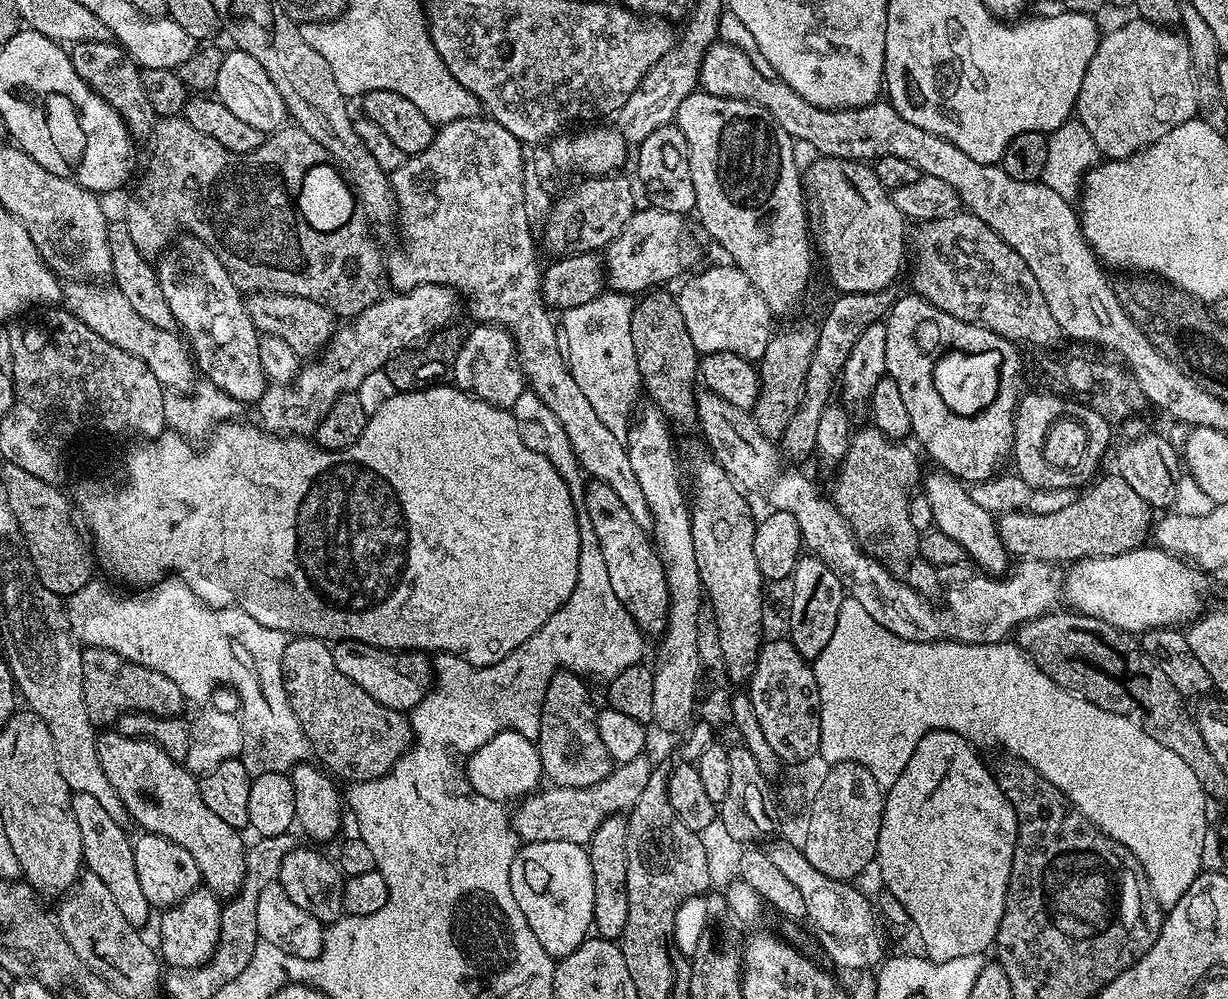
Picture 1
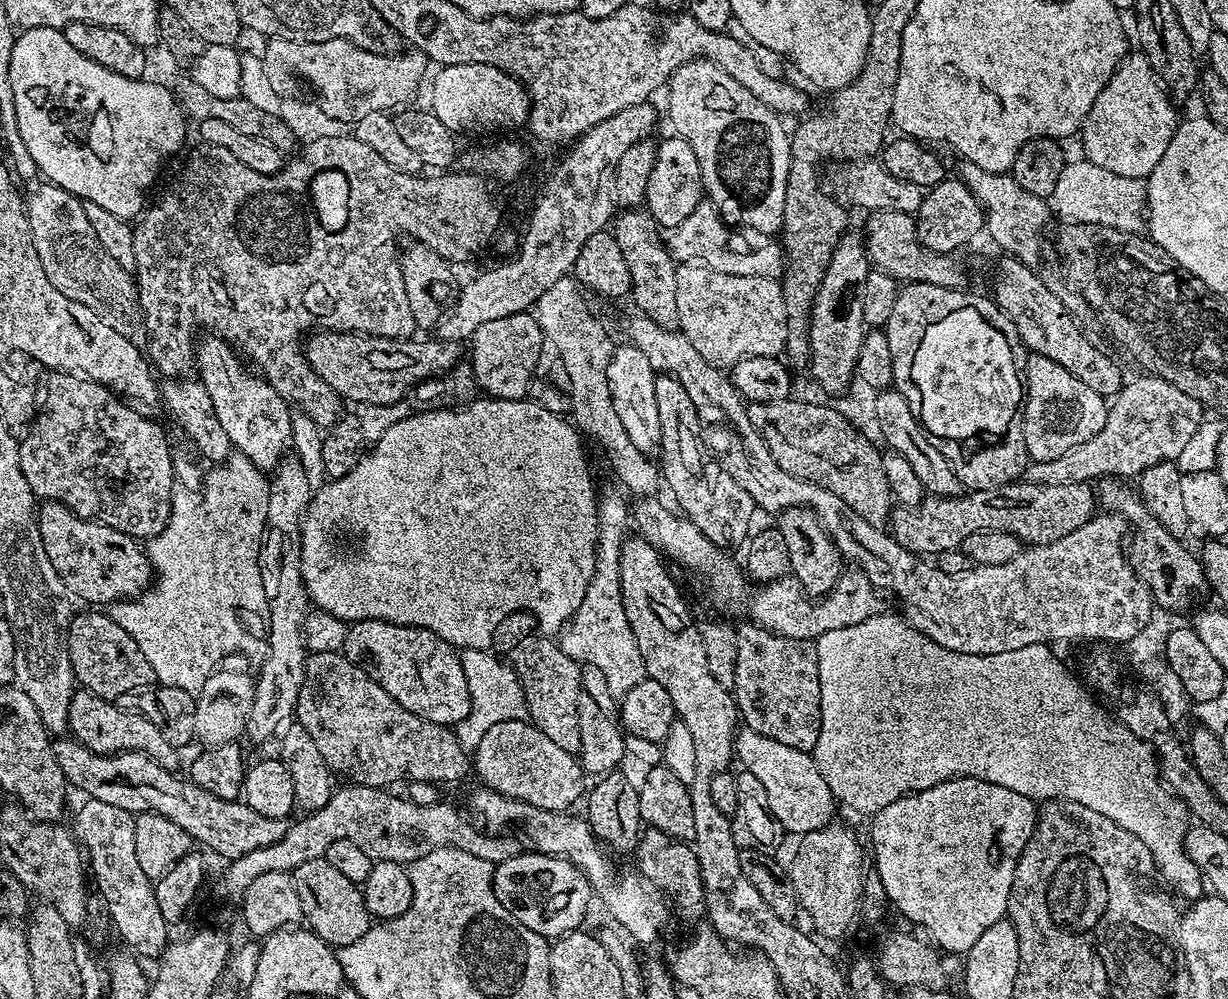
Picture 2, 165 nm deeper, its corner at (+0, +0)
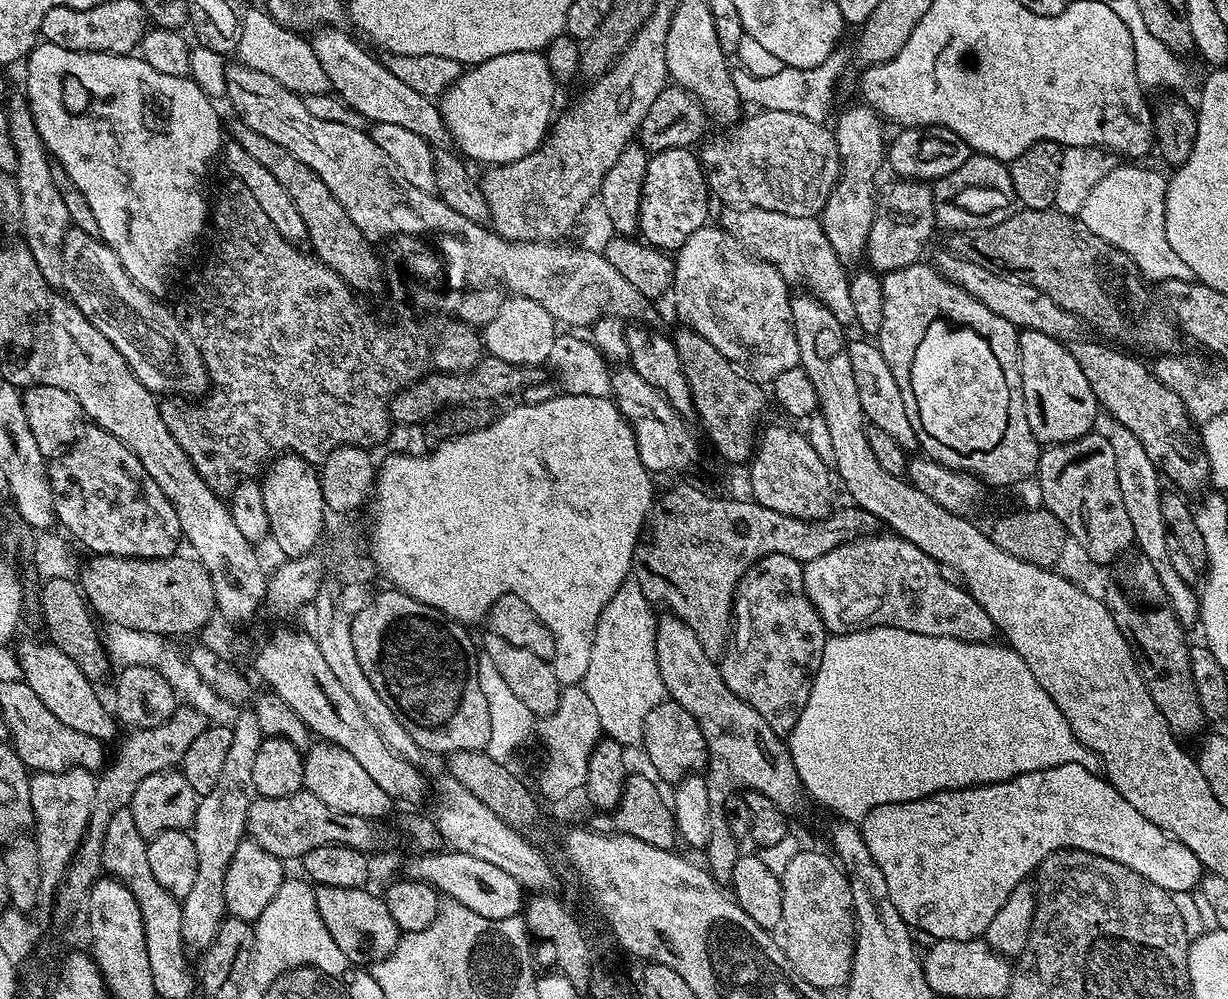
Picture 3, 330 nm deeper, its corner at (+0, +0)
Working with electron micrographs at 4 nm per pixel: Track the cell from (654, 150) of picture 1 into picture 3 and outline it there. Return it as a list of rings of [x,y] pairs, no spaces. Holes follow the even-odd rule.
[[[671,148],[655,153],[646,166],[644,179],[644,200],[640,204],[639,235],[654,248],[661,250],[679,250],[694,234],[694,230],[705,227],[708,220],[708,179],[704,177],[704,168],[700,164],[699,155],[692,148]]]

